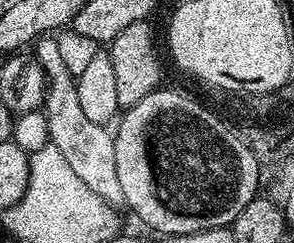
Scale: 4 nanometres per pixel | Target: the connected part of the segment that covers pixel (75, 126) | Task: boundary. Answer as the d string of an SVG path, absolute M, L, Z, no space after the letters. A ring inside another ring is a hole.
M43 36L37 39L36 57L46 74L46 101L44 113L48 120L50 142L60 148L64 160L72 167L72 172L100 196L108 205L115 208L124 203L124 188L120 188L120 176L116 172L116 148L114 134L103 123L91 120L82 110L78 84L75 75L68 72L64 59L60 57L58 39L54 36Z

